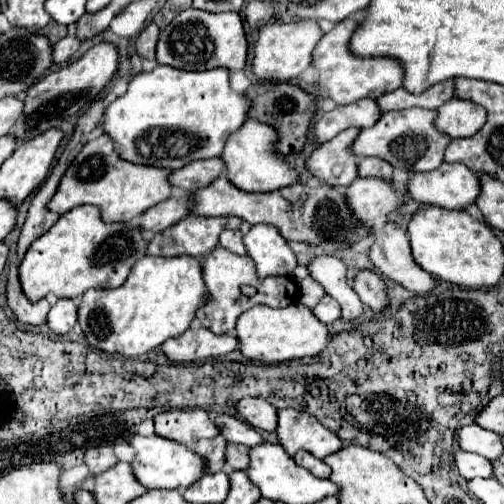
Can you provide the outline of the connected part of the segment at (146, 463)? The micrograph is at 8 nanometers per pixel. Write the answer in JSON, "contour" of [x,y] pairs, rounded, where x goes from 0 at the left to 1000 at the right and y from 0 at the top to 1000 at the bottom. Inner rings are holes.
{"contour":[[[260,863],[256,879],[268,891],[268,911],[260,919],[264,942],[292,970],[371,970],[379,958],[387,958],[387,950],[403,942],[403,911],[395,911],[379,891],[347,875],[331,875],[312,863]]]}

